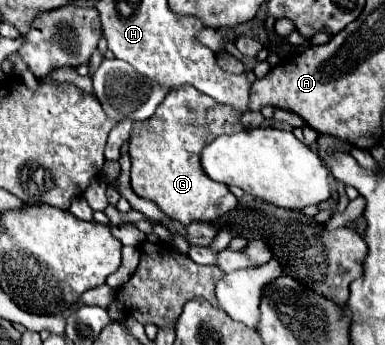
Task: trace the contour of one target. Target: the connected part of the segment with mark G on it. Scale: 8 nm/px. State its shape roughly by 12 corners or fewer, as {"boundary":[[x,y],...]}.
{"boundary":[[175,87],[129,137],[133,191],[183,225],[237,207],[201,171],[239,111]]}

